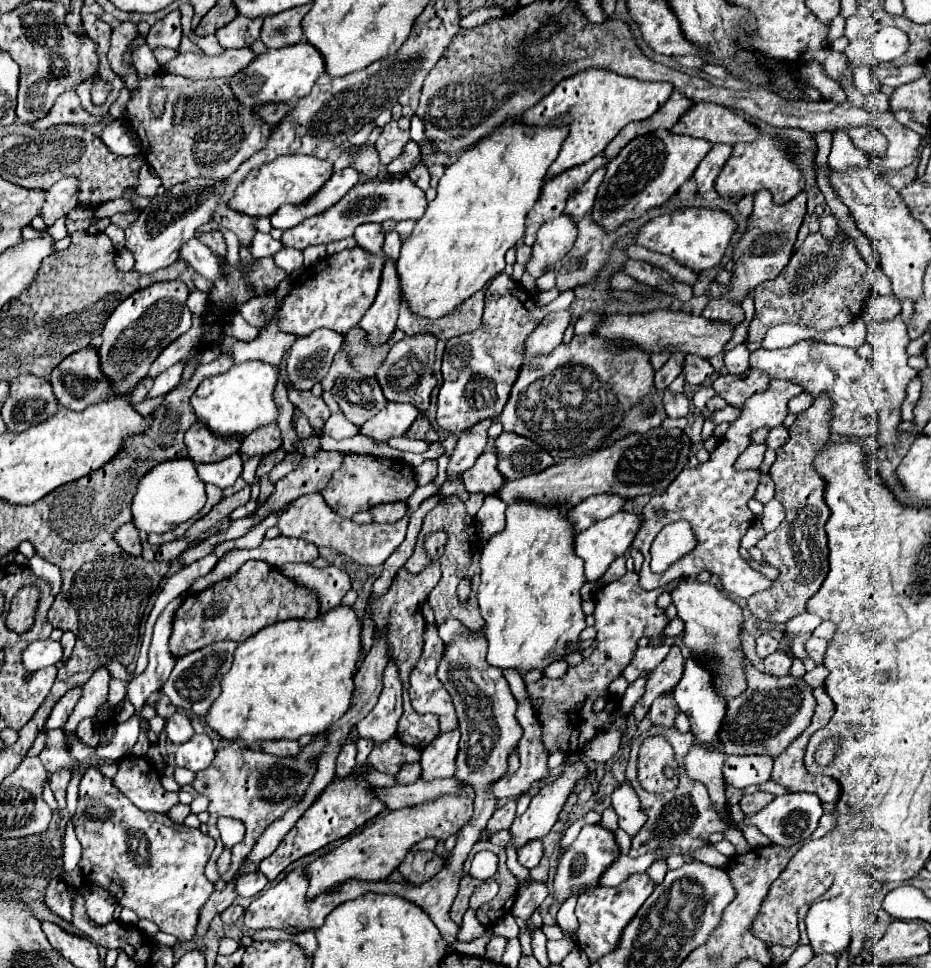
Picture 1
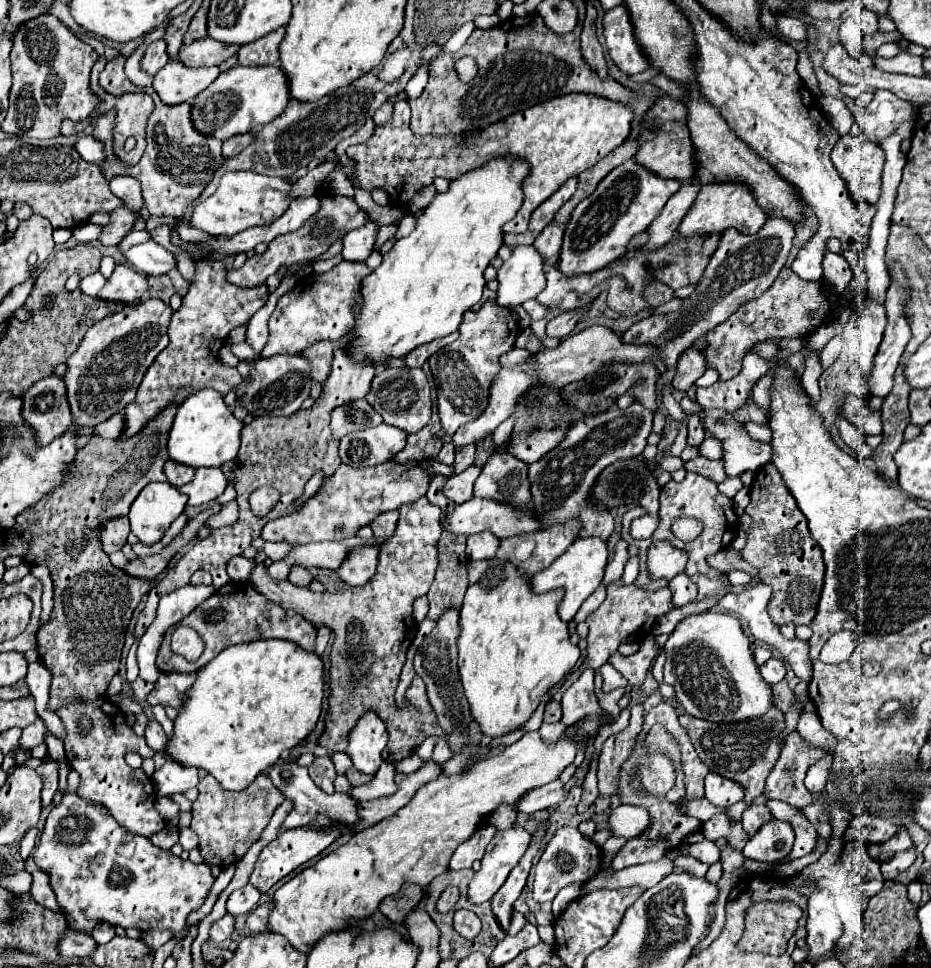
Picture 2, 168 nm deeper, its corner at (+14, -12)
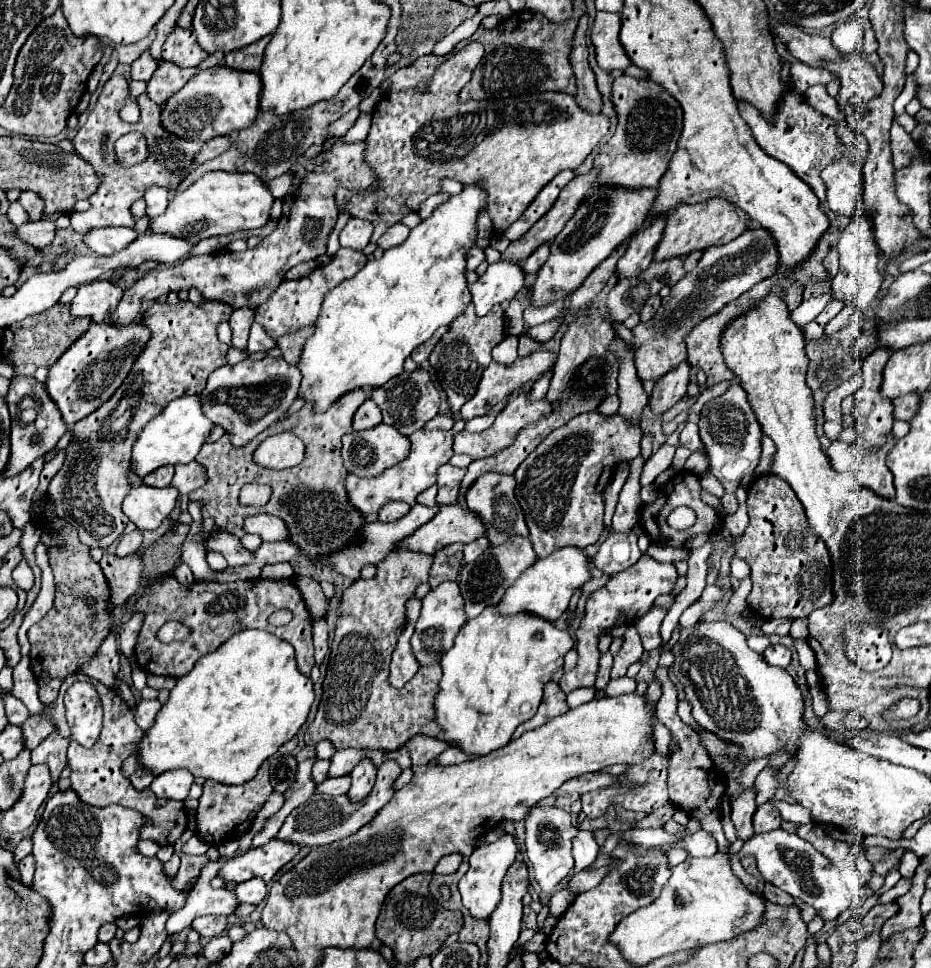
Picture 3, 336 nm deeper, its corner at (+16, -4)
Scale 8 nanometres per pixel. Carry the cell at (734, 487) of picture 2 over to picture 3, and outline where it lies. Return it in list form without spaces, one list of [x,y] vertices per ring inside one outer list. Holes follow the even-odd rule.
[[[704,474],[700,480],[702,480],[702,486],[704,486],[706,492],[710,492],[710,494],[714,494],[718,498],[724,496],[724,486],[712,474]]]

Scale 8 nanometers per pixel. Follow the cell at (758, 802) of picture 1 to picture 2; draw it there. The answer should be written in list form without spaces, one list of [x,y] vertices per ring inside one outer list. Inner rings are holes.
[[[748,806],[744,810],[744,816],[742,816],[742,828],[754,836],[754,830],[758,830],[762,824],[766,824],[766,820],[772,820],[772,814],[768,810],[768,806]]]

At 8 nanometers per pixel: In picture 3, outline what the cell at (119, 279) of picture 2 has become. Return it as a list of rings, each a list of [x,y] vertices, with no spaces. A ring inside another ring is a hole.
[[[94,280],[78,286],[78,294],[70,304],[72,316],[90,316],[92,322],[102,322],[118,308],[124,290],[108,280]]]

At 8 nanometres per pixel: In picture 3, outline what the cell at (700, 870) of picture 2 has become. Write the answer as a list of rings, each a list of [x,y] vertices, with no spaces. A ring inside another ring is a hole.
[[[782,828],[764,832],[764,834],[754,834],[752,838],[748,838],[744,842],[738,856],[740,858],[754,856],[764,880],[786,890],[788,894],[802,900],[804,904],[810,904],[824,922],[836,920],[850,904],[848,890],[846,890],[842,878],[838,876],[838,870],[830,864],[830,860],[826,856],[816,852],[812,844],[804,842],[796,834],[790,834]]]

